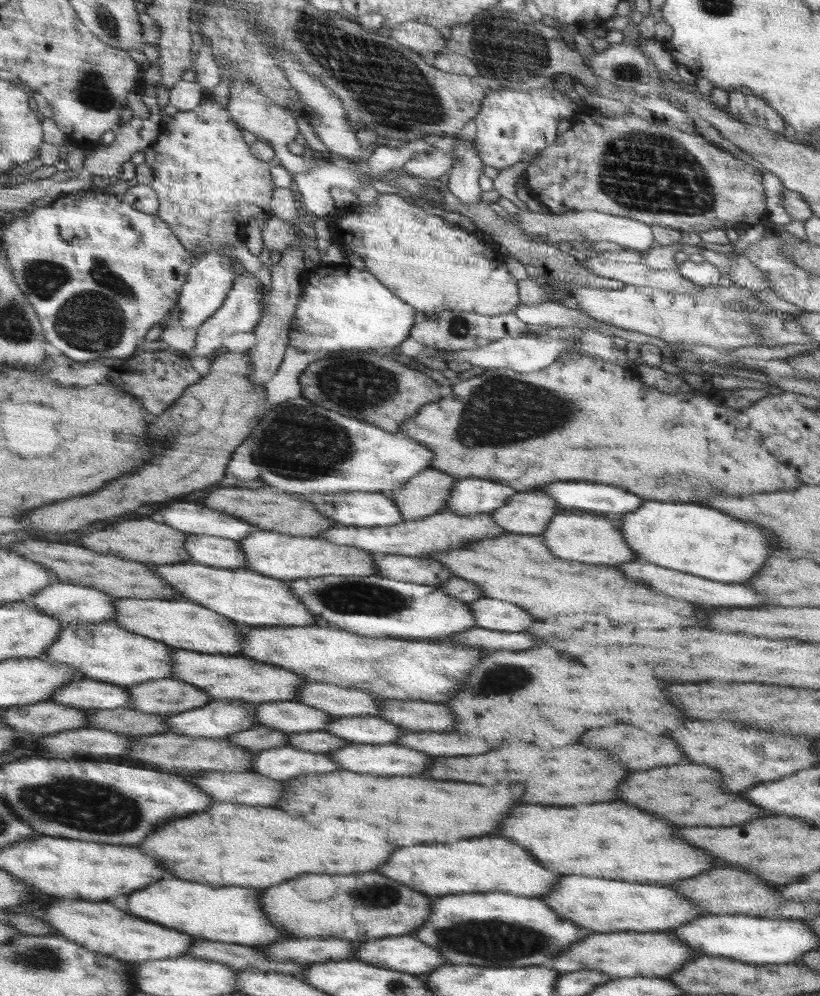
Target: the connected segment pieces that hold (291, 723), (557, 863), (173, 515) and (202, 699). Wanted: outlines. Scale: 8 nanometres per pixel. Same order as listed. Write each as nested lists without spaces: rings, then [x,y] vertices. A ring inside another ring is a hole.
[[[298,701],[268,702],[256,706],[256,724],[278,728],[288,734],[324,730],[337,717]]]
[[[614,802],[614,804],[580,804],[580,806],[570,806],[570,808],[560,808],[560,806],[520,806],[518,810],[510,812],[506,818],[506,824],[502,824],[502,836],[518,840],[524,848],[530,848],[542,864],[550,868],[564,872],[564,874],[586,874],[586,876],[596,876],[600,878],[610,878],[610,880],[634,880],[640,883],[673,884],[676,880],[686,880],[690,876],[700,876],[710,868],[716,868],[716,858],[706,854],[702,848],[690,846],[686,840],[676,836],[678,826],[662,820],[656,814],[642,812],[636,806],[628,806],[624,802]]]
[[[196,501],[164,506],[154,514],[151,518],[156,518],[158,522],[166,522],[174,528],[196,535],[221,536],[238,541],[258,531],[258,527],[249,524],[248,521],[210,508],[208,505],[198,504]]]
[[[176,677],[152,680],[129,689],[134,694],[131,708],[152,714],[180,714],[212,702],[208,691]]]

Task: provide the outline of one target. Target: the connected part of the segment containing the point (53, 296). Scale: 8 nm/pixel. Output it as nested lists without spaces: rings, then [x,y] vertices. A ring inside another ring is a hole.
[[[99,189],[88,190],[85,194],[66,193],[59,197],[57,202],[53,201],[49,207],[37,208],[29,214],[17,214],[3,225],[6,252],[10,254],[9,260],[14,266],[14,276],[18,278],[18,284],[22,286],[30,302],[36,306],[48,341],[63,351],[64,356],[70,356],[80,362],[90,362],[90,360],[100,360],[100,358],[132,357],[134,352],[140,348],[140,344],[146,340],[152,326],[163,323],[177,307],[192,267],[197,261],[173,228],[170,228],[170,224],[162,220],[159,214],[142,212],[141,209],[134,208],[134,205],[122,200],[121,195],[111,195]]]

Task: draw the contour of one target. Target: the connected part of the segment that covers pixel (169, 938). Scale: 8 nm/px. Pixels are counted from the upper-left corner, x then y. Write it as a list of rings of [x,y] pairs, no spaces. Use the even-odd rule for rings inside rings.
[[[54,902],[48,908],[46,922],[54,924],[58,933],[66,938],[72,938],[79,944],[86,944],[86,948],[94,952],[104,952],[129,963],[147,962],[150,960],[178,959],[191,954],[195,945],[208,939],[197,938],[191,933],[181,932],[178,929],[167,927],[165,924],[148,922],[136,918],[132,914],[122,912],[110,902]]]

